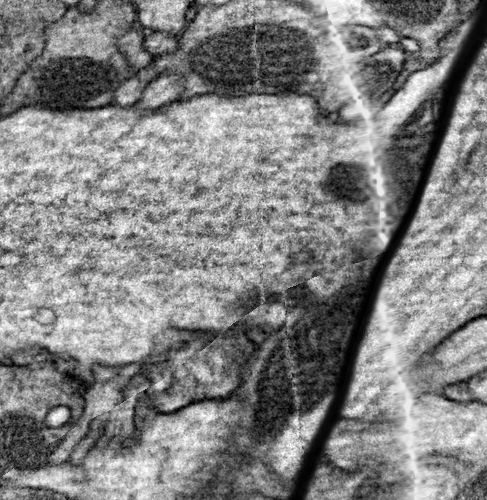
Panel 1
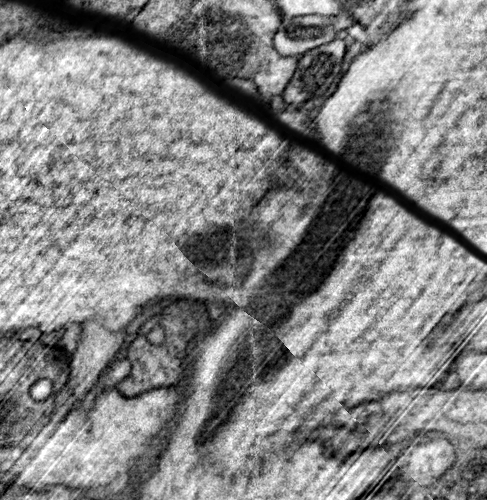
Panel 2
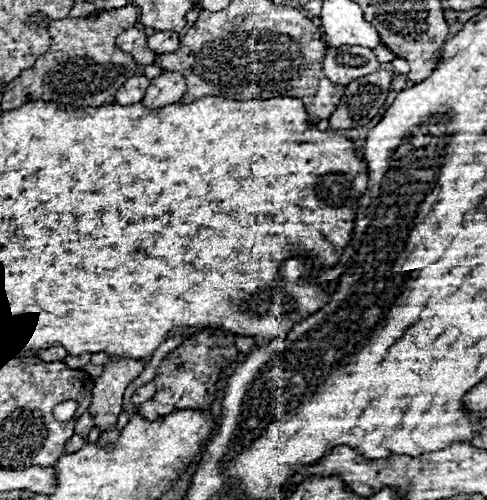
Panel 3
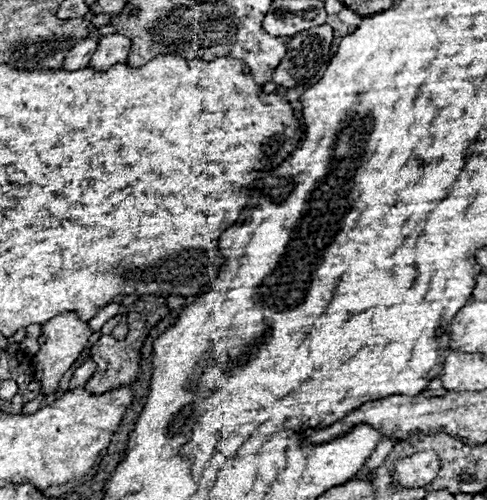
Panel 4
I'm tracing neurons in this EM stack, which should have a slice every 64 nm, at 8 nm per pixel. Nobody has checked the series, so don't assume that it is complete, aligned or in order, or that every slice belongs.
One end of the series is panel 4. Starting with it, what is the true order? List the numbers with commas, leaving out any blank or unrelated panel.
4, 2, 3, 1

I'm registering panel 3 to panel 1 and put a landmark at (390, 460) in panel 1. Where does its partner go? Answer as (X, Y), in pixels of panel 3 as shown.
(404, 489)

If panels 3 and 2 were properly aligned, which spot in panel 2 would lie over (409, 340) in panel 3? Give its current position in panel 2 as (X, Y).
(364, 284)

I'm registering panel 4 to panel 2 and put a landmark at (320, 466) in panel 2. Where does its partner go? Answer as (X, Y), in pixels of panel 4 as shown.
(287, 459)

